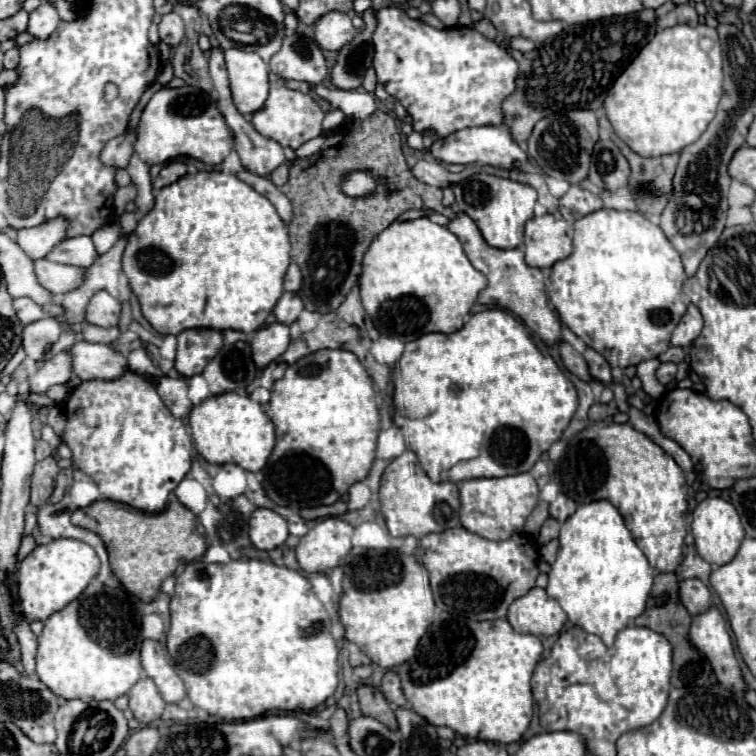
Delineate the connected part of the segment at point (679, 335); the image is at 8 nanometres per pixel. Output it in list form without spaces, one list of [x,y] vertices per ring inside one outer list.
[[[689,304],[685,316],[681,318],[679,326],[675,328],[675,332],[673,332],[673,336],[671,336],[671,344],[673,344],[673,346],[681,346],[681,348],[691,346],[691,342],[699,336],[701,328],[703,328],[701,312],[695,308],[695,304]]]

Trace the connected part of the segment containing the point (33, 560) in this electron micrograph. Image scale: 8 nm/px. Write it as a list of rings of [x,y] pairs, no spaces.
[[[57,538],[49,544],[37,546],[17,566],[17,594],[23,606],[23,616],[27,620],[47,620],[53,612],[73,602],[87,588],[97,572],[99,558],[95,550],[81,540]]]

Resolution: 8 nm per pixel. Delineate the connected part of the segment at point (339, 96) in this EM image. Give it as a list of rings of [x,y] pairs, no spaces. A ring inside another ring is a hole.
[[[323,84],[313,86],[313,90],[325,98],[333,108],[339,108],[347,118],[367,118],[371,112],[375,112],[375,96],[367,90],[355,90],[355,92],[343,92],[325,88]]]

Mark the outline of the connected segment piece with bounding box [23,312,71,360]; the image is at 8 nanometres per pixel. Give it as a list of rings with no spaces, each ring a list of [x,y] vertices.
[[[67,314],[59,316],[59,318],[43,318],[43,320],[37,320],[29,326],[25,326],[23,330],[23,350],[29,358],[33,360],[39,360],[45,350],[57,342],[57,338],[61,336],[61,324],[71,323],[67,318]]]

